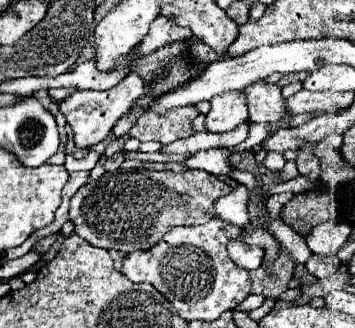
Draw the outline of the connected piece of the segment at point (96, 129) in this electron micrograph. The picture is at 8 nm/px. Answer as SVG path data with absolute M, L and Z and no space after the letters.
M129 73L119 85L107 89L107 91L75 91L67 95L65 99L57 101L59 111L65 115L67 123L75 129L75 143L77 147L93 147L95 143L103 141L109 131L113 129L115 121L129 111L135 99L139 99L143 93L147 93L147 87L143 79L137 73Z

